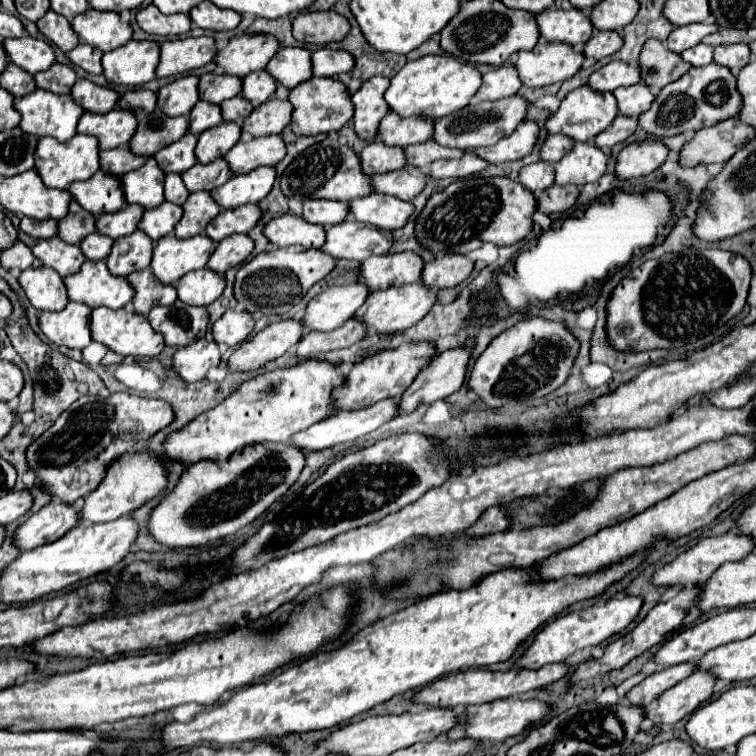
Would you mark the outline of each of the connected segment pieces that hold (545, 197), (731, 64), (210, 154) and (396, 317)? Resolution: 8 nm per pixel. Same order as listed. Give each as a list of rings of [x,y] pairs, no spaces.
[[[554,184],[552,188],[548,188],[546,192],[542,192],[538,196],[538,210],[546,212],[546,214],[564,212],[564,210],[568,210],[576,202],[578,194],[580,194],[580,188]]]
[[[722,44],[714,50],[714,62],[720,66],[728,66],[732,72],[738,72],[750,62],[748,44]]]
[[[222,122],[214,128],[208,128],[198,136],[196,158],[202,164],[212,162],[218,156],[224,156],[242,136],[242,126],[234,122]]]
[[[420,280],[420,282],[414,282],[414,284],[402,284],[402,288],[384,288],[384,290],[372,292],[368,296],[368,300],[358,308],[356,316],[362,318],[368,324],[370,332],[396,334],[396,332],[404,332],[406,328],[420,322],[432,310],[432,306],[436,302],[438,302],[438,290],[426,286]]]

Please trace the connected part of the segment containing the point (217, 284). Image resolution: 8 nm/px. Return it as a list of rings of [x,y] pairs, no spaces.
[[[210,268],[194,270],[182,276],[176,284],[178,298],[190,306],[208,306],[222,296],[226,288],[226,278]]]

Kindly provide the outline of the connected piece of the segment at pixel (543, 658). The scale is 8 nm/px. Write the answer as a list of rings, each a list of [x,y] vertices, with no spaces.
[[[624,596],[624,598],[612,598],[602,606],[590,606],[586,610],[578,610],[578,612],[570,612],[566,616],[560,616],[560,618],[548,622],[534,636],[532,644],[526,648],[524,656],[518,660],[518,666],[538,670],[538,668],[542,668],[546,664],[564,662],[576,650],[580,650],[584,646],[596,646],[596,644],[608,640],[610,636],[620,634],[630,622],[636,620],[636,616],[640,614],[642,604],[644,604],[644,600],[640,596]]]

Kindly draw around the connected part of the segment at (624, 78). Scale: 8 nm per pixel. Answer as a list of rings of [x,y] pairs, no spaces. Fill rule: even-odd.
[[[612,60],[590,76],[588,86],[598,92],[612,92],[620,86],[638,84],[642,80],[640,74],[642,72],[638,72],[638,64],[626,64],[624,60]]]

